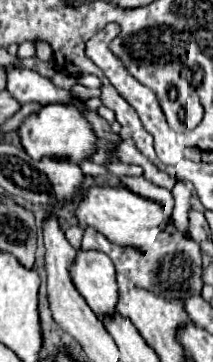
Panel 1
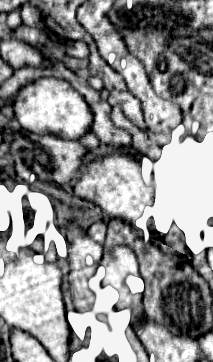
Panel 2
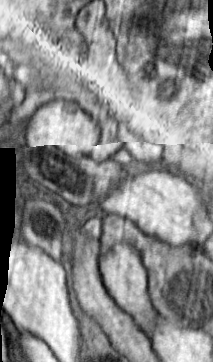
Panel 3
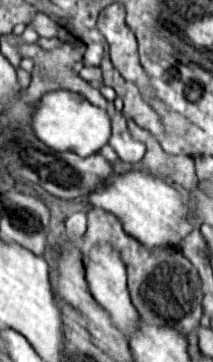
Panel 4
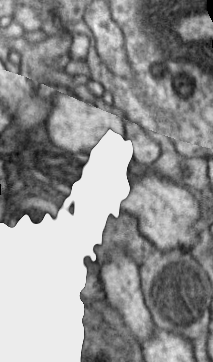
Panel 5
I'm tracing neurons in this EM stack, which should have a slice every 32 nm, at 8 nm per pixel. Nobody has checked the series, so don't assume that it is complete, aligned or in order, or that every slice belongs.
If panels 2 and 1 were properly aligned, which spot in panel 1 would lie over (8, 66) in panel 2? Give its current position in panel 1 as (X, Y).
(17, 98)

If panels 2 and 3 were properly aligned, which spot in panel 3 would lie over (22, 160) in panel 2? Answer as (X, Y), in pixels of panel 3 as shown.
(30, 161)

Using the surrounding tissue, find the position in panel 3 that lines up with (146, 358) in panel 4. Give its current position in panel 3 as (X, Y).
(169, 361)

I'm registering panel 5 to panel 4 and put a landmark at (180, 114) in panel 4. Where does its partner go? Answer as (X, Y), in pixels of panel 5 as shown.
(172, 111)

